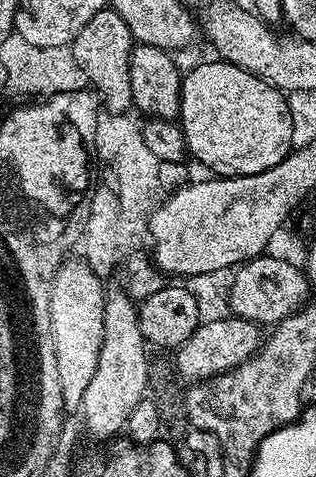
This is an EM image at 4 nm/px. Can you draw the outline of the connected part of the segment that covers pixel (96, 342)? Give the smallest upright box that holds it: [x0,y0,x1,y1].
[50,265,105,411]

